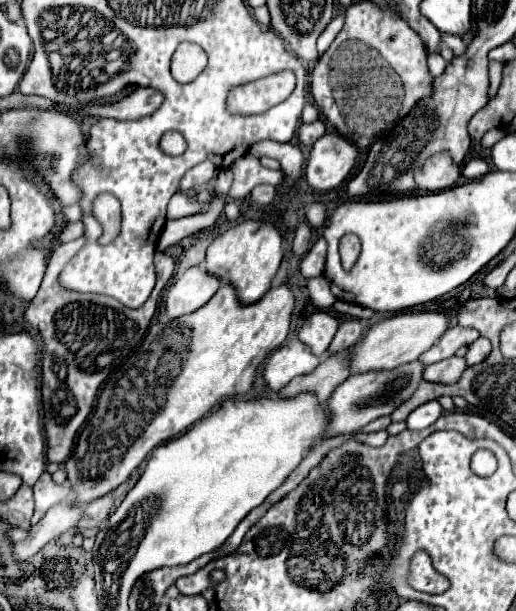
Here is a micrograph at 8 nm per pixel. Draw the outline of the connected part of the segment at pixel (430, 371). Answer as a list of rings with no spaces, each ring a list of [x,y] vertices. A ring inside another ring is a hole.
[[[452,356],[452,358],[446,358],[442,362],[426,366],[424,368],[424,380],[454,384],[462,376],[464,370],[466,370],[466,360],[458,358],[458,356]]]

